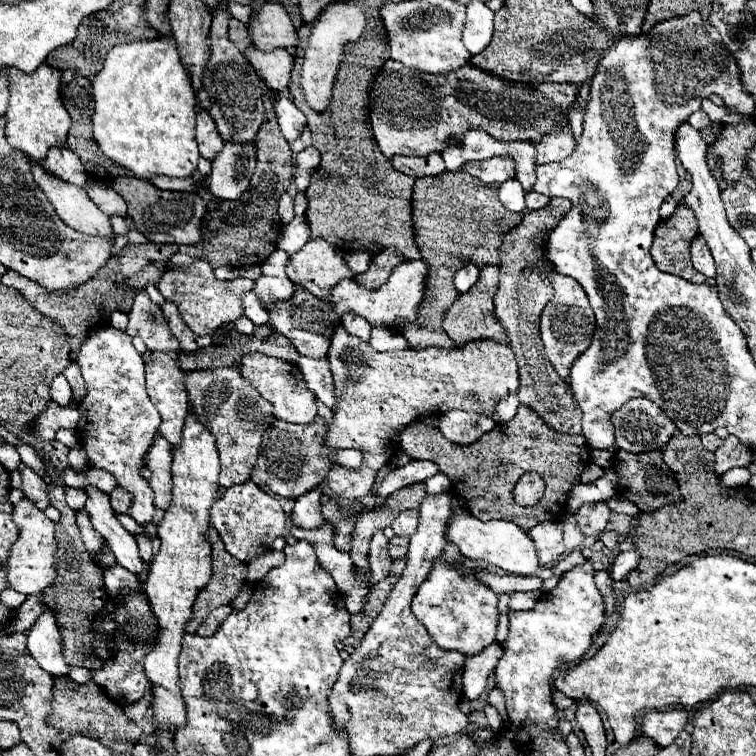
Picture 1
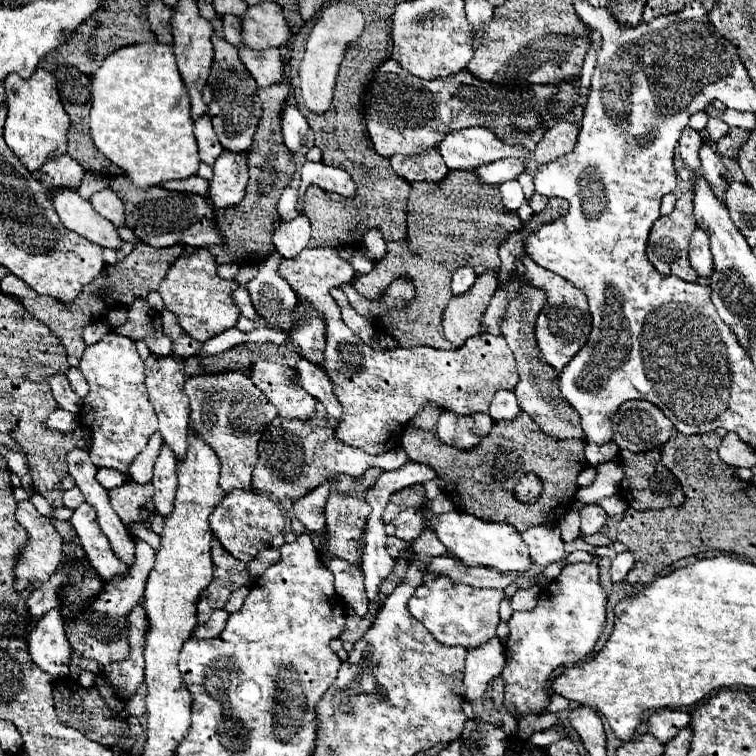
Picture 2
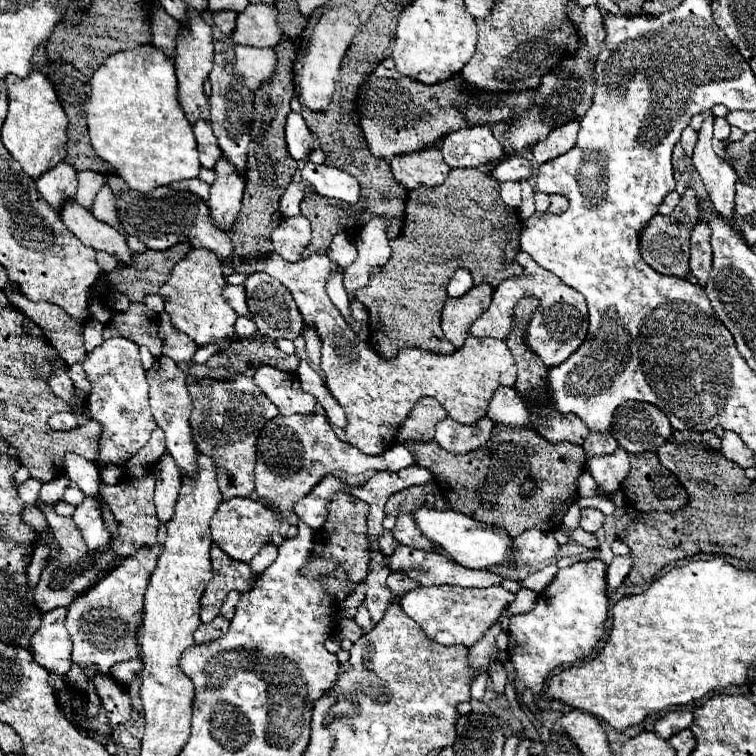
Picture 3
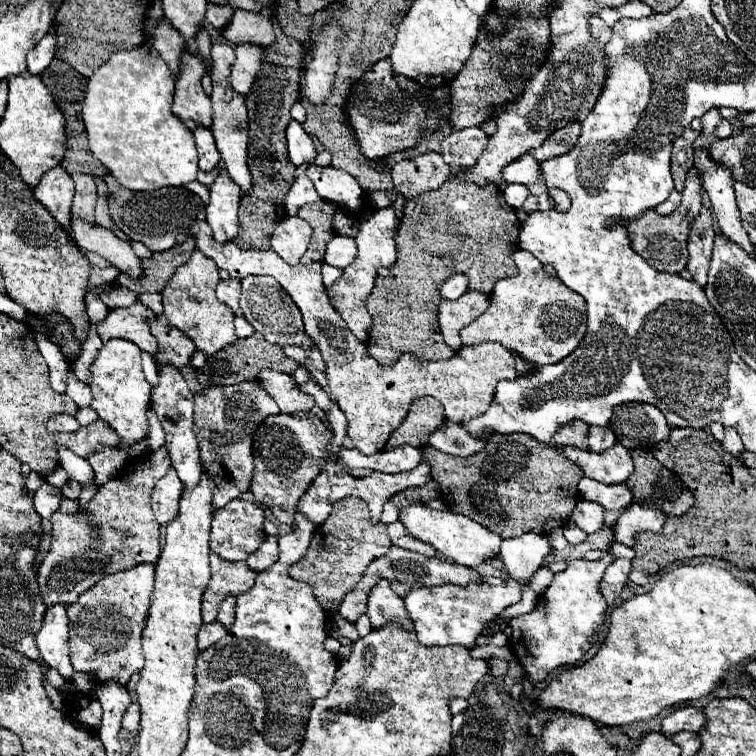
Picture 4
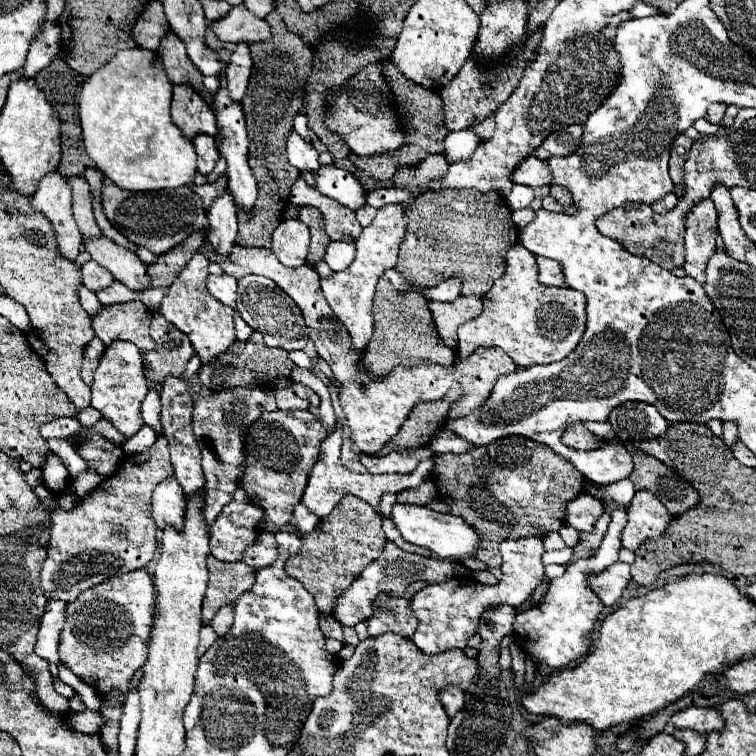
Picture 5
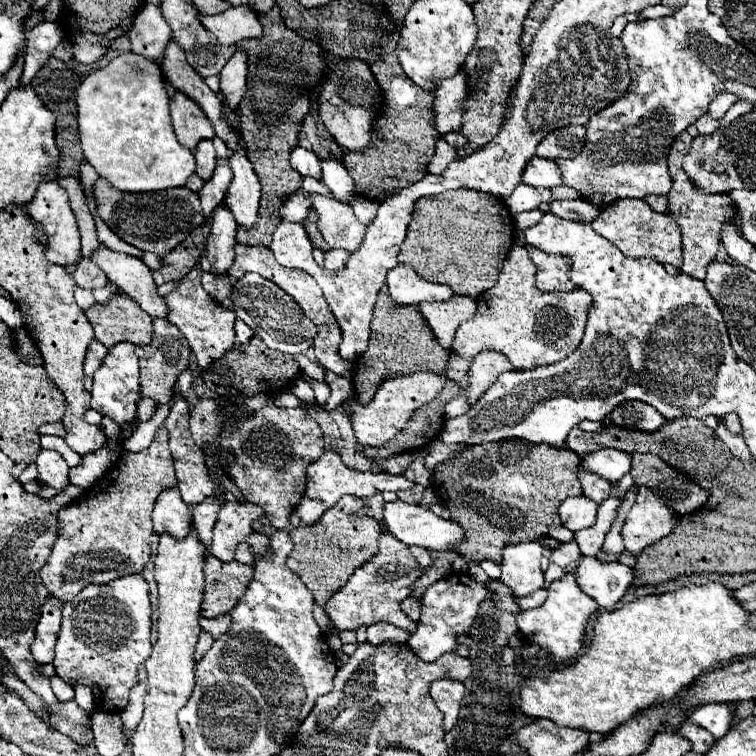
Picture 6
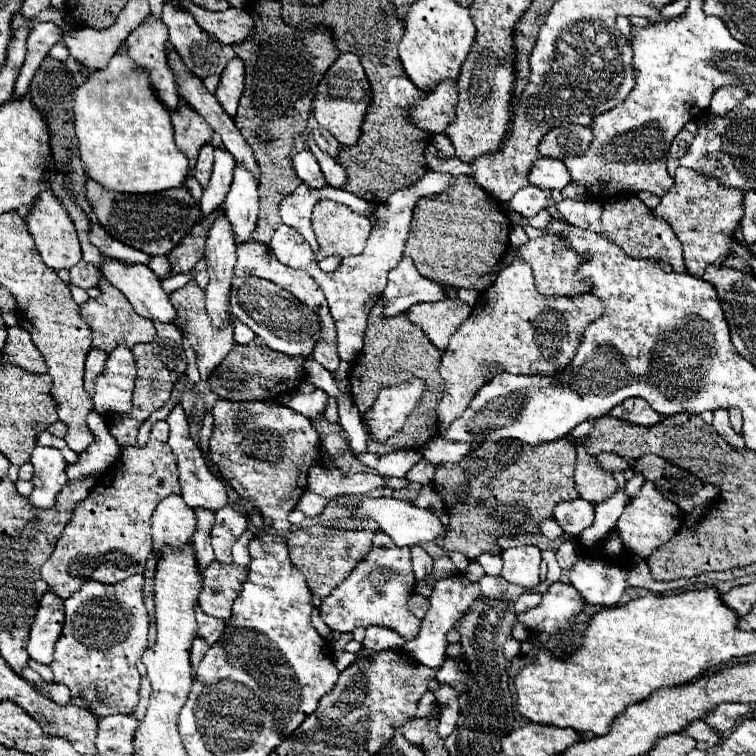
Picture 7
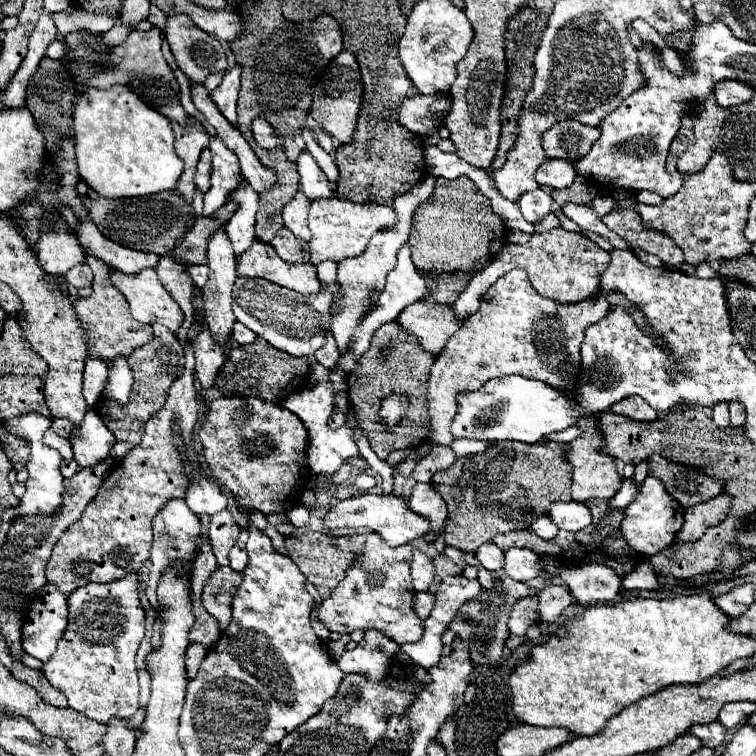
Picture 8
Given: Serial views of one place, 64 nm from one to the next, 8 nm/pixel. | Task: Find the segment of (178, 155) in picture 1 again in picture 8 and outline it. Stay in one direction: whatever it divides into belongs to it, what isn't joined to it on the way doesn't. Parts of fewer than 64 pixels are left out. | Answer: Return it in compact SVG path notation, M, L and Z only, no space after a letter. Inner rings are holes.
M130 84L108 90L86 88L74 102L76 162L80 178L106 198L132 198L172 190L184 170L174 152L174 130L168 118L146 106Z

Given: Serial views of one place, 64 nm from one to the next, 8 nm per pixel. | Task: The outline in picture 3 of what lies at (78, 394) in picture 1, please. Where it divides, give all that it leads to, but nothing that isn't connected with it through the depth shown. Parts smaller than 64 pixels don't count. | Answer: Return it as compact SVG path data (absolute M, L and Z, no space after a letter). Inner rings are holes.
M74 364L74 366L70 366L70 368L68 368L68 374L70 374L72 384L74 384L78 390L82 390L82 392L88 394L90 384L88 384L88 380L86 380L86 374L84 374L84 370L82 370L82 364Z

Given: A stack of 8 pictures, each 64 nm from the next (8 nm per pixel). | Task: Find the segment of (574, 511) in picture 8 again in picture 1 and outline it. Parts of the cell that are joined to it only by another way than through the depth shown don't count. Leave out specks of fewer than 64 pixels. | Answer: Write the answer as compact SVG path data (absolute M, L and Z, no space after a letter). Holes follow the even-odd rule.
M594 502L594 504L582 506L574 516L576 516L578 528L586 536L600 536L610 520L610 514L612 510L608 508L606 502Z

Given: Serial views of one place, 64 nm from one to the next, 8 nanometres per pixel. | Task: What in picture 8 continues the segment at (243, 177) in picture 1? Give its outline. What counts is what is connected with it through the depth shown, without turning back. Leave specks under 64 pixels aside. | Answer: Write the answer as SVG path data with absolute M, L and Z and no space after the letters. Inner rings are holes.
M224 228L214 230L214 234L210 236L210 242L208 242L208 262L206 264L210 268L210 276L208 276L206 286L202 288L202 294L204 294L204 314L206 314L206 322L208 322L210 330L212 330L214 340L224 344L230 338L232 324L236 322L234 312L230 308L230 304L232 304L232 286L234 286L234 280L236 280L236 254L234 254L234 250L230 246L230 238L228 238Z

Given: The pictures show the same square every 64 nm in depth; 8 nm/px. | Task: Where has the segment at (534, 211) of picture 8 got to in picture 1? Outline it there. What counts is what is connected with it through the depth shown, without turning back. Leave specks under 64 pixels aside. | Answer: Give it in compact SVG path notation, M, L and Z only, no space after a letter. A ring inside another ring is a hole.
M510 178L500 184L500 202L510 212L522 212L526 208L524 190L516 178Z

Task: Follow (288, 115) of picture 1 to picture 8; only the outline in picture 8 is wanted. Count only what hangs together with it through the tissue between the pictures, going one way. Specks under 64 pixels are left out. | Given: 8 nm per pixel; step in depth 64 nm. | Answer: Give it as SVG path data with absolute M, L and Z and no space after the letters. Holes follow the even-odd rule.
M304 150L298 160L298 174L300 174L300 190L310 198L310 200L318 200L318 198L332 198L332 188L328 186L328 178L322 174L322 168L314 162L314 158Z

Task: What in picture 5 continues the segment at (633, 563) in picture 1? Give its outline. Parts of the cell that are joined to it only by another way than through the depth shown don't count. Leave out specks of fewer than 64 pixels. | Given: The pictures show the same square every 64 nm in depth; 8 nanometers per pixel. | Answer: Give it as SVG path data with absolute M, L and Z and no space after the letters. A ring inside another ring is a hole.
M614 562L604 572L592 578L592 588L604 606L614 606L630 582L630 564Z

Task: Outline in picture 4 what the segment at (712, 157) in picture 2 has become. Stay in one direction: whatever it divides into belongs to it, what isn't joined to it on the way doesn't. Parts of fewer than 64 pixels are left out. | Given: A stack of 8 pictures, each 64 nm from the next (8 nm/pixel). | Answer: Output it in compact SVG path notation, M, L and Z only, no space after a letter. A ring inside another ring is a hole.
M708 110L702 118L702 134L700 134L700 140L702 142L708 142L708 138L712 136L712 132L714 132L714 128L720 124L720 114L718 114L718 110ZM706 146L694 148L694 162L702 172L704 190L710 196L710 202L712 202L720 230L732 242L742 246L750 256L754 256L752 242L748 240L748 234L740 224L740 214L738 214L736 198L734 198L734 176L732 176L732 172L722 164L714 164L716 160L710 158L710 152L706 150Z

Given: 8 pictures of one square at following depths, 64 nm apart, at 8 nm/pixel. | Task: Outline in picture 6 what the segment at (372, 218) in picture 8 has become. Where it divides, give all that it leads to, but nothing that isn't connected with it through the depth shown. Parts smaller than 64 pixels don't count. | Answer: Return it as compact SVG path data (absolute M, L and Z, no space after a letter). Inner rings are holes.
M312 194L312 208L322 215L318 221L318 229L330 248L346 248L356 250L358 242L362 242L366 226L360 224L350 206L342 202L334 202L334 198Z

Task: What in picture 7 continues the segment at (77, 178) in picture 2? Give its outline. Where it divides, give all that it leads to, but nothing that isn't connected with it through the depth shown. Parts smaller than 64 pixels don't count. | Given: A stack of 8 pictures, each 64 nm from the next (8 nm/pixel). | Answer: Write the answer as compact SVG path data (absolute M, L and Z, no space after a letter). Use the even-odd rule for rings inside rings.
M44 190L40 192L38 200L34 202L30 214L26 216L26 222L28 222L28 230L30 234L34 236L34 242L36 242L36 248L44 260L44 264L52 270L62 270L62 268L72 268L76 266L80 260L82 260L82 254L80 254L80 242L78 242L78 232L66 212L66 208L62 206L62 202L54 196L52 190Z

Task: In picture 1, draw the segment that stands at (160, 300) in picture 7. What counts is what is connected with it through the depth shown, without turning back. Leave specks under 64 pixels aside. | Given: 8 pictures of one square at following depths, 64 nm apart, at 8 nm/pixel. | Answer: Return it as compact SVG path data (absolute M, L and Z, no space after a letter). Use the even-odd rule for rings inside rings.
M32 164L32 176L52 202L56 214L70 228L90 236L114 236L108 216L98 210L82 186L74 186L54 174L48 174L42 164Z

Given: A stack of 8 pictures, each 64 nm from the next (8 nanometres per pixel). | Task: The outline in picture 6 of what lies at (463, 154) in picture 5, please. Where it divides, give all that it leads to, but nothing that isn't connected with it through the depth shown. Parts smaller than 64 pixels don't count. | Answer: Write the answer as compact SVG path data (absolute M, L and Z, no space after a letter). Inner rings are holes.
M450 132L450 134L444 134L444 140L446 140L456 152L468 148L468 138L466 138L462 132Z

